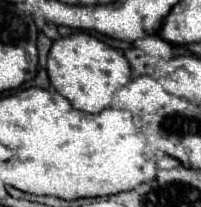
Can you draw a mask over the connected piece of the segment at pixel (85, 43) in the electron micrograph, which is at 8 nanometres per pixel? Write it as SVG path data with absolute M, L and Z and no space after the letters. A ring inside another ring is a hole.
M80 32L54 42L48 54L48 76L54 90L68 98L76 110L100 114L100 110L106 110L112 104L114 92L132 80L132 68L124 54L102 40Z

